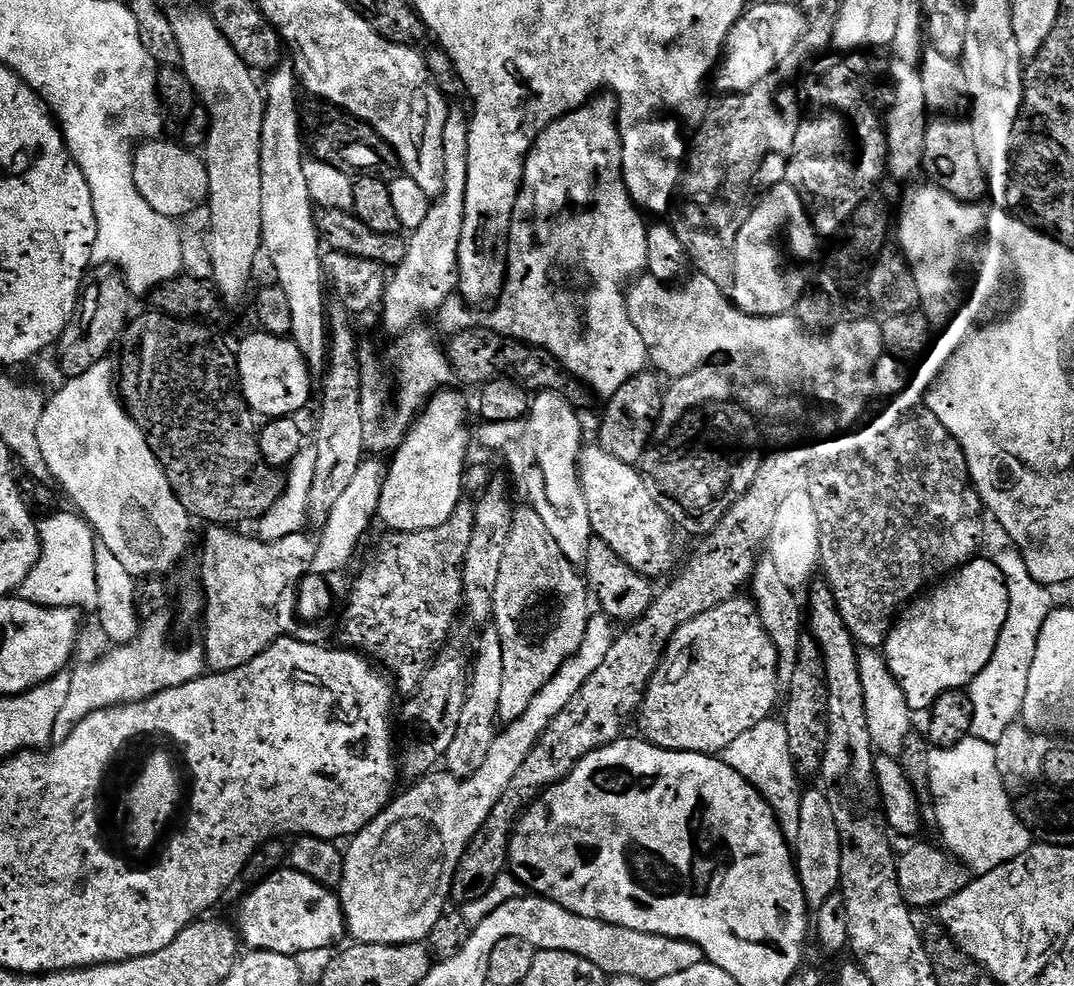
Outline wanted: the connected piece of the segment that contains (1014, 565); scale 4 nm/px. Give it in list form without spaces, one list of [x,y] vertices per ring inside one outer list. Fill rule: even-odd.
[[[1019,551],[1004,552],[1001,556],[997,555],[995,561],[1008,582],[1012,609],[1008,615],[1008,624],[1000,635],[994,658],[986,666],[986,670],[982,670],[982,674],[972,679],[970,693],[974,704],[971,735],[975,739],[997,745],[1002,734],[1006,734],[1006,730],[1010,730],[1010,726],[1021,719],[1043,626],[1054,611],[1054,603],[1052,604],[1053,589],[1036,581]]]

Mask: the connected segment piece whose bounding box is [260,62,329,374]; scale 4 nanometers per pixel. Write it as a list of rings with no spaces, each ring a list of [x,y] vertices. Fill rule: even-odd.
[[[281,62],[267,73],[266,103],[264,106],[264,121],[262,122],[262,146],[260,147],[260,165],[262,166],[262,245],[263,255],[268,255],[272,268],[276,271],[275,283],[286,294],[290,305],[290,320],[292,330],[290,338],[306,358],[308,369],[313,374],[320,374],[329,366],[329,303],[324,302],[326,292],[326,277],[322,259],[322,241],[317,227],[317,213],[311,198],[310,189],[306,186],[305,171],[306,144],[300,141],[300,104],[296,101],[298,77],[291,63]]]

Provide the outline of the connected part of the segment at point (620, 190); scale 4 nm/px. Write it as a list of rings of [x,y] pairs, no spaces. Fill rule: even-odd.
[[[611,94],[597,95],[588,103],[583,104],[581,108],[567,112],[562,118],[558,118],[550,126],[546,126],[546,130],[542,130],[542,134],[536,139],[534,146],[524,158],[524,181],[520,184],[520,193],[512,211],[512,225],[508,235],[508,276],[504,279],[504,289],[500,291],[500,295],[491,309],[493,312],[486,320],[487,327],[500,336],[511,336],[554,354],[575,379],[590,388],[592,386],[602,395],[602,398],[613,396],[618,390],[622,390],[622,386],[626,386],[626,382],[630,382],[630,378],[634,378],[634,374],[645,371],[650,364],[646,342],[642,342],[642,334],[638,334],[638,326],[634,326],[628,313],[628,297],[626,295],[626,285],[629,281],[641,275],[648,267],[646,238],[649,225],[644,224],[643,218],[645,219],[641,209],[637,208],[635,202],[630,198],[624,181],[624,144],[620,140],[618,101]]]

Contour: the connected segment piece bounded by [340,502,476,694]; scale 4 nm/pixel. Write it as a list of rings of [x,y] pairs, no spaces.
[[[461,502],[450,522],[442,522],[442,526],[434,526],[434,530],[388,534],[380,544],[380,557],[369,566],[368,572],[357,578],[352,588],[352,597],[344,612],[344,625],[340,628],[344,635],[343,643],[349,649],[363,650],[369,657],[379,661],[394,677],[399,691],[401,688],[408,692],[404,694],[415,693],[434,657],[449,643],[452,623],[465,607],[464,559],[466,548],[470,546],[470,534],[474,534],[475,513],[476,509],[471,503]]]

